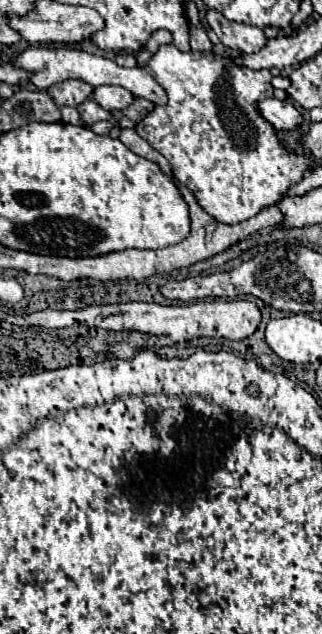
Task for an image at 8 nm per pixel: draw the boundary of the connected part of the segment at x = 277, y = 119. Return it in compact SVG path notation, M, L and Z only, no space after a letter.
M269 97L269 99L261 99L257 103L257 109L261 113L261 117L265 121L269 121L275 129L285 129L285 131L291 131L295 129L303 117L301 113L287 101L279 101L275 97Z

